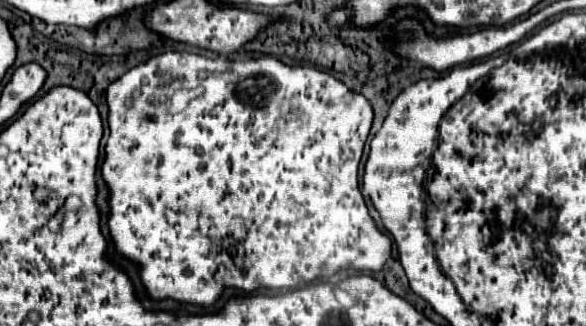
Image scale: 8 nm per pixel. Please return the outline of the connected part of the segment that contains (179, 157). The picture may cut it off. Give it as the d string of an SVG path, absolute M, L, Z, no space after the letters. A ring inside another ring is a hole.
M167 51L129 69L125 75L113 81L107 87L107 105L109 105L107 121L109 121L111 133L105 145L105 159L101 165L101 177L109 189L107 227L111 231L111 241L115 245L115 251L139 267L141 283L151 301L173 299L179 303L211 307L221 299L227 287L237 287L237 289L243 289L245 293L257 291L261 287L281 291L294 290L314 283L317 279L335 277L337 273L343 273L349 269L355 269L355 271L367 269L377 273L389 261L391 241L375 227L373 219L369 217L369 211L357 181L363 145L373 125L373 107L361 93L353 93L345 83L331 77L329 73L317 71L314 67L285 65L281 60L269 55L261 55L257 59L229 61L219 55L205 57L195 53ZM177 91L197 91L197 95L185 105L185 109L179 111L171 105L173 95Z

